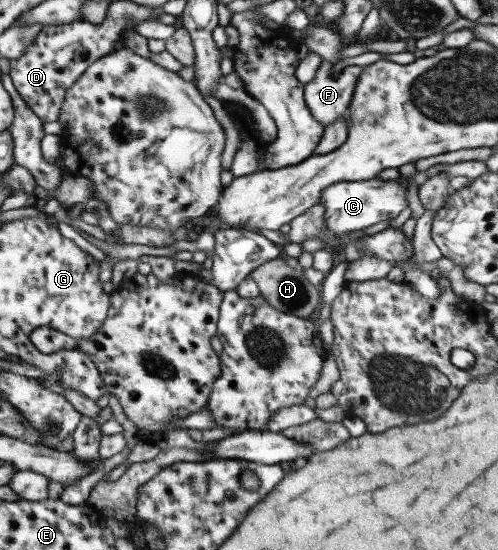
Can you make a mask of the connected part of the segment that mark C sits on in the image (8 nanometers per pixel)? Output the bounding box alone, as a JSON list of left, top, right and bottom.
[320,176,409,235]

